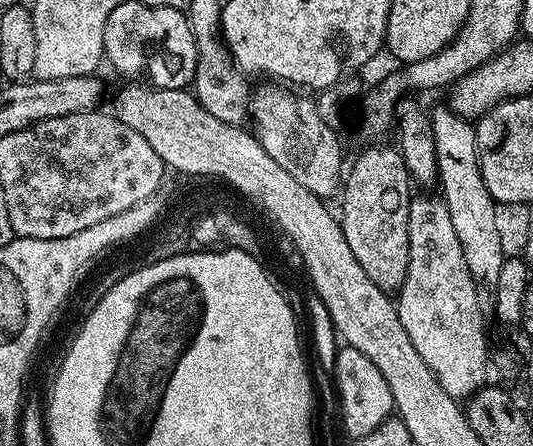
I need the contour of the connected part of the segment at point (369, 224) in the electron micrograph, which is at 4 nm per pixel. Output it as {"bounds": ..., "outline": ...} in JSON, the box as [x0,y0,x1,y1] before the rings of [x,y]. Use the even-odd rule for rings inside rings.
{"bounds":[338,144,410,292],"outline":[[[368,144],[351,162],[342,182],[344,203],[338,209],[340,227],[350,244],[350,252],[362,264],[366,276],[386,292],[399,291],[406,280],[410,248],[408,247],[408,217],[410,216],[410,179],[399,149],[389,144]]]}

